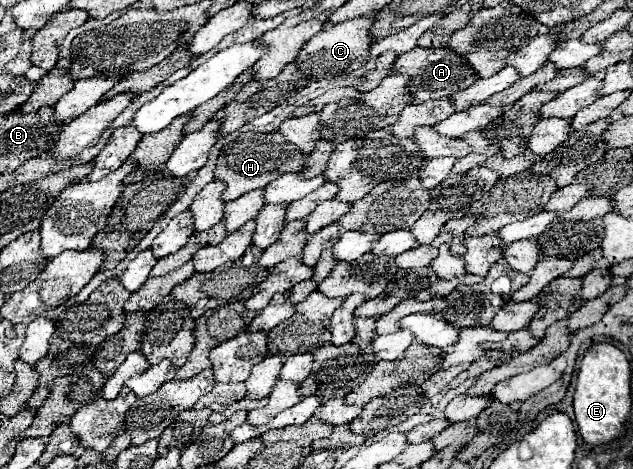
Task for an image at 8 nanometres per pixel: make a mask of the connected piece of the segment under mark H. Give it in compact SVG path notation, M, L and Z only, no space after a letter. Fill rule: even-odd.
M244 132L240 136L236 136L236 140L230 140L220 150L214 178L226 184L224 202L228 202L228 200L234 200L250 190L264 188L270 180L274 180L286 172L298 172L304 166L304 160L306 160L306 154L298 152L278 132L270 132L270 134Z

